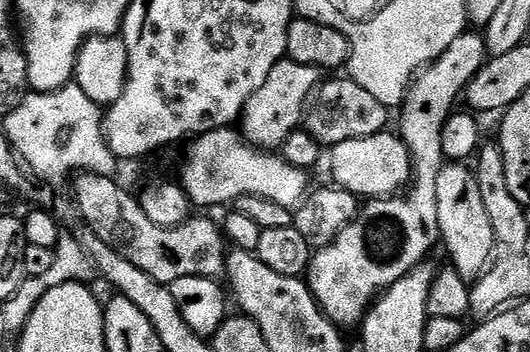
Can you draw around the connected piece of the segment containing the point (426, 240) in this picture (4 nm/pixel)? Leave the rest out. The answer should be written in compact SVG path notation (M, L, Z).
M466 31L442 51L437 61L420 70L413 82L408 87L402 106L404 118L400 121L399 136L408 146L408 154L412 157L412 172L414 174L407 186L405 195L372 199L361 208L354 220L349 223L340 234L324 249L315 250L314 256L308 266L306 280L320 304L320 310L328 316L338 327L344 325L359 326L367 312L372 308L377 297L385 289L402 279L412 269L425 264L428 252L437 248L440 241L440 228L438 227L438 207L436 206L436 180L438 171L445 165L446 158L442 151L442 127L446 127L446 119L454 112L452 105L461 100L462 94L467 89L470 79L489 60L488 48L484 45L484 38L479 32Z

